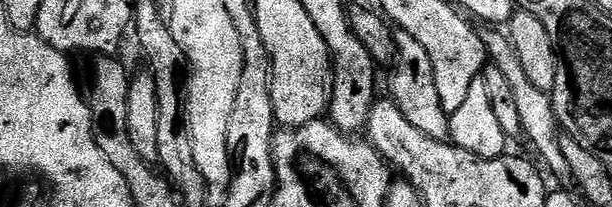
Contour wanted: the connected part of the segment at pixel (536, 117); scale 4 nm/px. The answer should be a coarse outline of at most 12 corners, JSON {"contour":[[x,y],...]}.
{"contour":[[486,25],[489,62],[512,85],[525,142],[556,178],[570,170],[558,152],[553,98],[536,89],[510,36]]}

